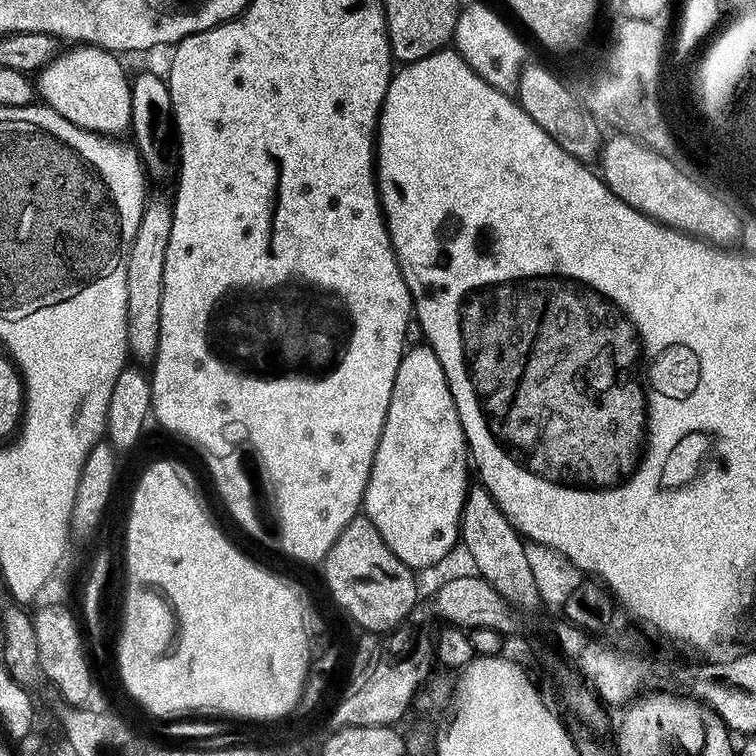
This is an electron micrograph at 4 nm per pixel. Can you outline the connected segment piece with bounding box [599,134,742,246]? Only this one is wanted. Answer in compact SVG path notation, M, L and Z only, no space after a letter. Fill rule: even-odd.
M625 134L610 136L602 144L599 171L604 183L611 192L618 194L618 198L622 198L622 202L634 206L634 210L665 224L667 228L676 228L679 232L698 236L709 244L735 245L732 243L739 238L742 225L737 209L727 199L717 195L711 187L692 180L674 162L662 158L640 141Z

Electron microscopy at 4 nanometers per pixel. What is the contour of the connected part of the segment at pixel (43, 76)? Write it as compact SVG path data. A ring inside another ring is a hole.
M95 46L69 48L72 49L61 51L35 77L39 99L82 130L109 138L123 137L123 132L132 126L132 85L129 73L124 73L120 65L121 57Z

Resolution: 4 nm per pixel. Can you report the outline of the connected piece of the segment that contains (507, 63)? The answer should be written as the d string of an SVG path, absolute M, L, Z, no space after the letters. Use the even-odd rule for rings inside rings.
M472 4L466 8L456 17L456 51L481 78L490 82L490 86L501 90L515 89L520 83L520 73L526 64L523 42L512 33L511 26L486 5Z

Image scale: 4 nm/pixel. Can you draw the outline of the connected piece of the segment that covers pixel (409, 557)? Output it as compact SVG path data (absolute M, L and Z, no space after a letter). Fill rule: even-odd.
M409 347L400 359L398 374L394 378L386 422L364 491L362 512L374 522L386 546L410 569L423 570L436 566L460 540L460 516L464 513L464 503L470 487L468 468L470 469L468 439L464 437L462 422L458 418L452 391L446 382L442 362L438 362L430 347Z

